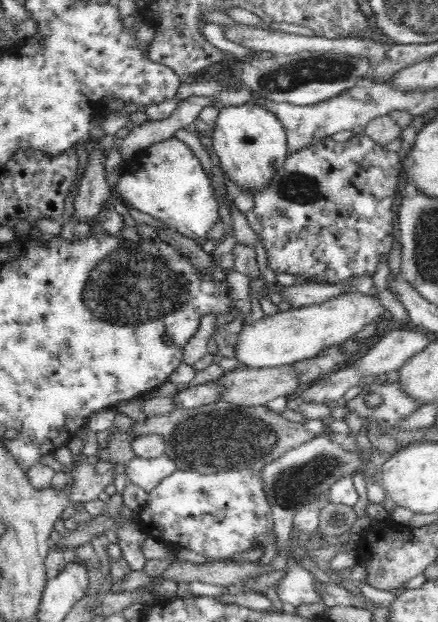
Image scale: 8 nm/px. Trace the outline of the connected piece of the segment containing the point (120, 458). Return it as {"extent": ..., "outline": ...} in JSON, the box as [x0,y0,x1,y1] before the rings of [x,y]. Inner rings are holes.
{"extent":[95,412,139,468],"outline":[[[116,412],[107,438],[108,446],[106,448],[98,447],[95,456],[104,462],[112,462],[115,467],[125,468],[128,462],[136,457],[136,453],[132,449],[132,442],[139,436],[134,433],[130,434],[132,426],[134,426],[132,419],[125,414]]]}

